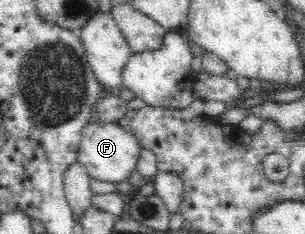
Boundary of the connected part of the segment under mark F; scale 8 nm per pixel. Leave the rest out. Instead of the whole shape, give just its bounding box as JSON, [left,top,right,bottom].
[78,121,141,182]

